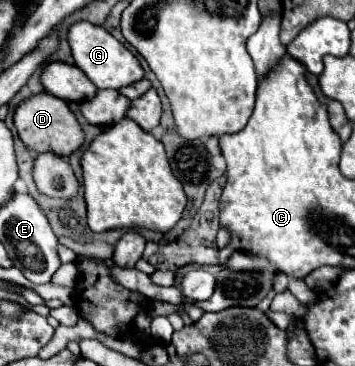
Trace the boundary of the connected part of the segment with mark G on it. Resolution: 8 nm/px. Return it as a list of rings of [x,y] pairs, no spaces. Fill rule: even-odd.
[[[76,21],[68,27],[68,45],[72,49],[74,65],[84,71],[84,75],[98,87],[98,89],[120,89],[132,85],[144,77],[144,71],[138,59],[106,29],[92,25],[90,21]]]

